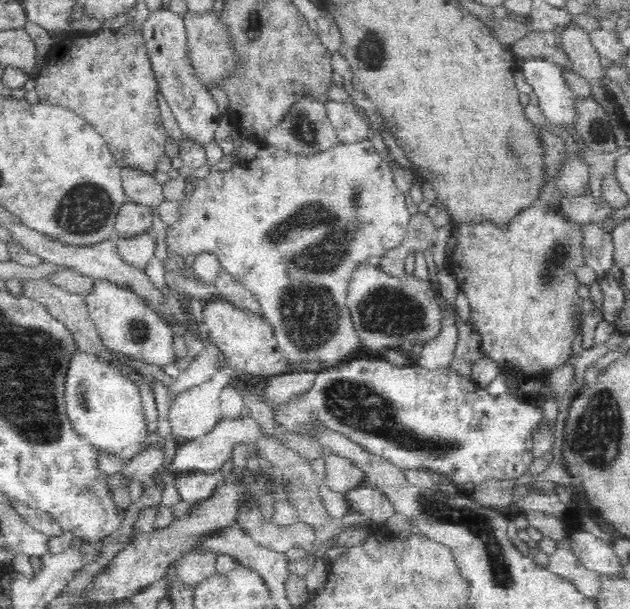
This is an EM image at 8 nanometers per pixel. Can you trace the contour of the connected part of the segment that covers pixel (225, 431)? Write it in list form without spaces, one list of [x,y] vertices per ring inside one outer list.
[[[221,418],[219,422],[205,434],[195,436],[195,438],[187,438],[179,442],[175,456],[171,460],[169,466],[165,466],[163,470],[163,478],[159,478],[159,482],[163,486],[173,485],[177,482],[179,477],[192,474],[206,474],[212,475],[221,472],[221,466],[229,459],[232,447],[240,441],[245,443],[255,443],[257,434],[259,434],[259,425],[253,419],[235,419]]]

